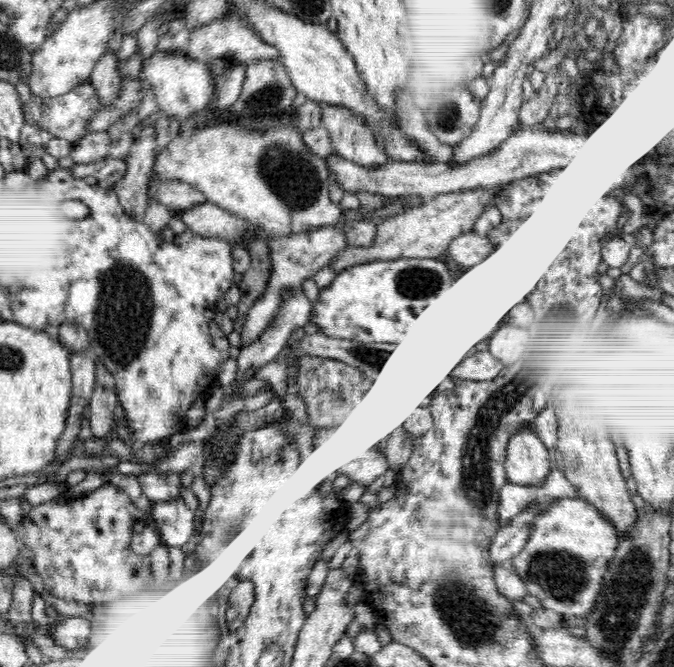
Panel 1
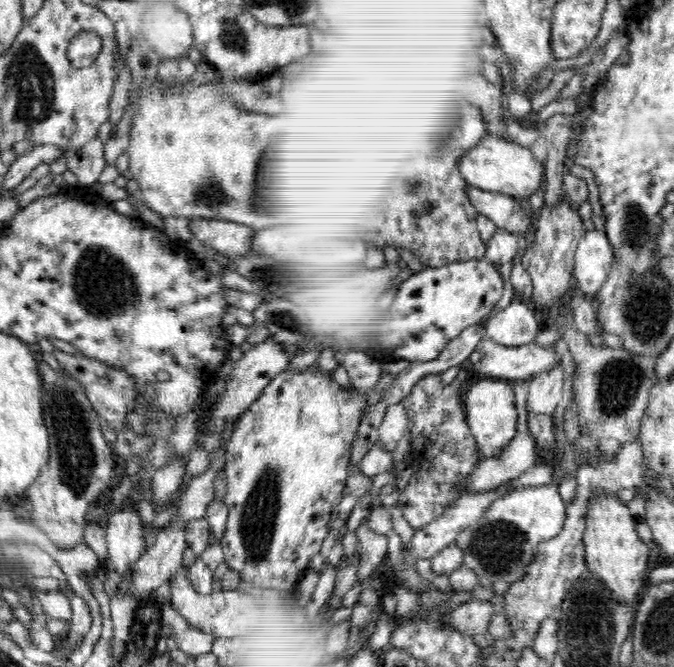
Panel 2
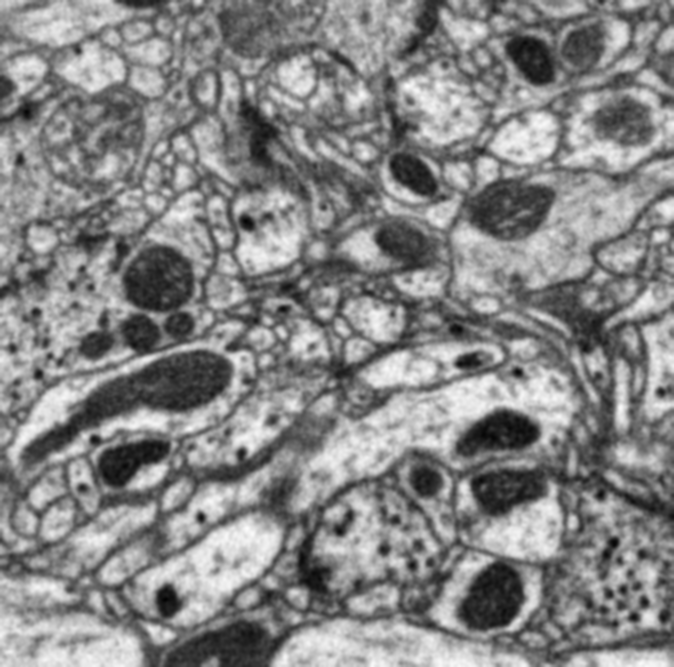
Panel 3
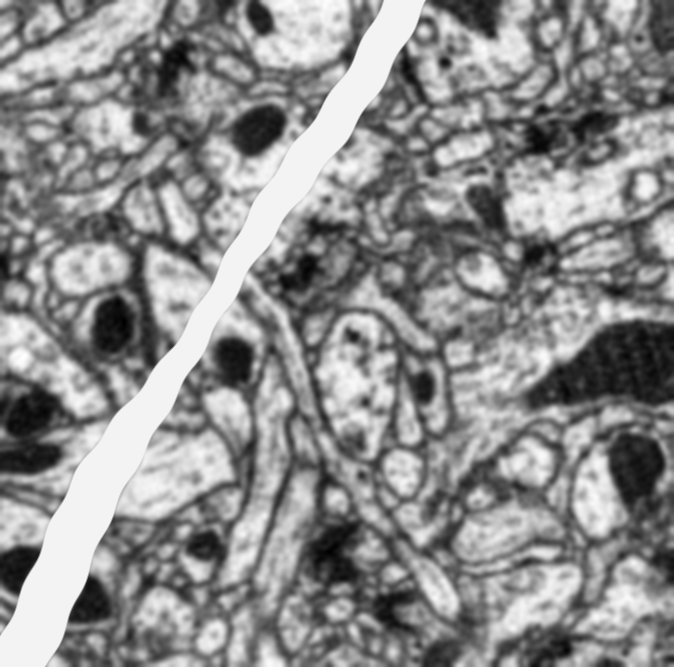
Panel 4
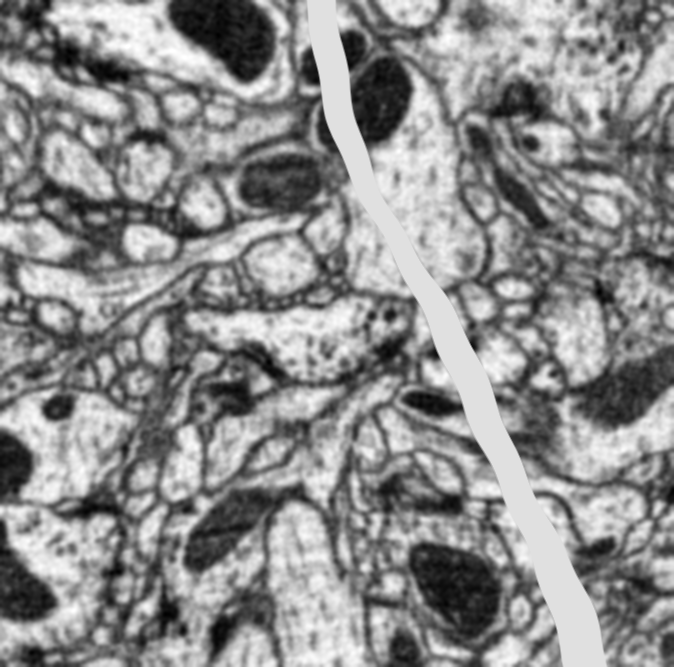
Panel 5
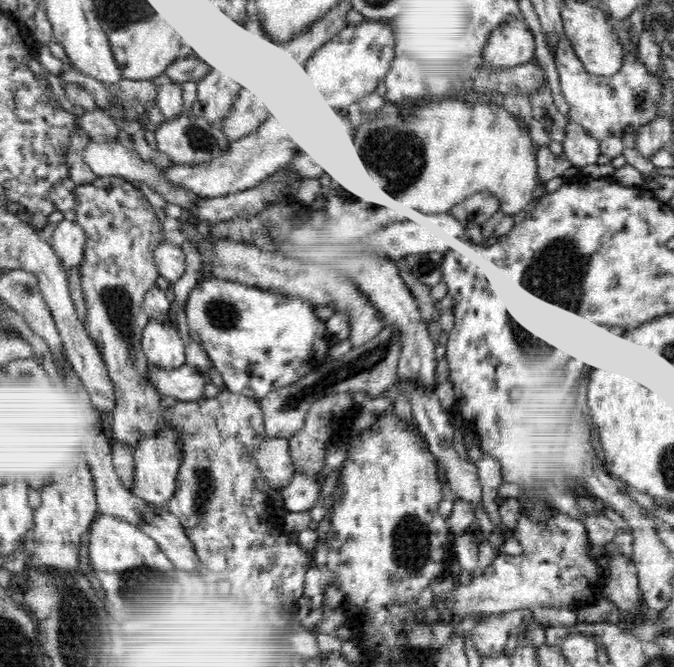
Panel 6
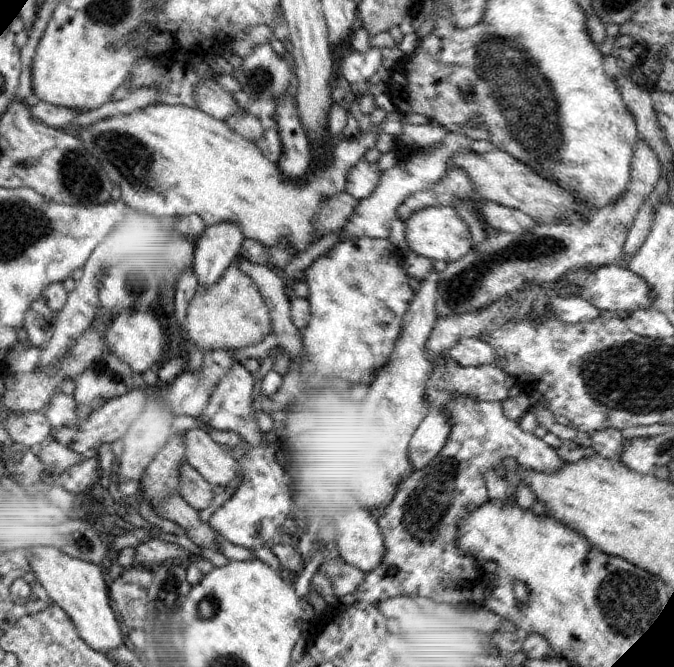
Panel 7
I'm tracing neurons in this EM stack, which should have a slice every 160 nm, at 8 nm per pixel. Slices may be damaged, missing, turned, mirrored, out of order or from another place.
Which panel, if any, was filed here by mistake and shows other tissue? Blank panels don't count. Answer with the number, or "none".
3

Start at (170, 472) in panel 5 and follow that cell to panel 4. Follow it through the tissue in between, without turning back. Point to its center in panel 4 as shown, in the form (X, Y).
(466, 146)

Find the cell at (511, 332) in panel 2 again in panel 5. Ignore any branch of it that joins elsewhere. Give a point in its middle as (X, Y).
(489, 356)

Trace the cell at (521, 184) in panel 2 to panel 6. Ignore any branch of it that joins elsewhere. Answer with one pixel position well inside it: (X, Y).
(348, 65)

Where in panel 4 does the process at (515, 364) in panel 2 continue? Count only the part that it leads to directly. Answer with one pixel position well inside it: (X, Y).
(408, 430)

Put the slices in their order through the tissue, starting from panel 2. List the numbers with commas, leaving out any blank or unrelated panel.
2, 6, 1, 4, 7, 5

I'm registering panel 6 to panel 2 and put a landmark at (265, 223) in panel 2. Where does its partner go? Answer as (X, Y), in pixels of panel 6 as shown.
(424, 204)

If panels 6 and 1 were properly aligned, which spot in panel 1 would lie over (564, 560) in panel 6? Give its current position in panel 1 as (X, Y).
(82, 546)

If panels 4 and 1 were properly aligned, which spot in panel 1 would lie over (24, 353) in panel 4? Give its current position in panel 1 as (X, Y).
(254, 16)

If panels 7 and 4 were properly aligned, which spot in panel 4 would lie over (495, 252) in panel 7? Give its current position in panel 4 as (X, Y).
(452, 466)

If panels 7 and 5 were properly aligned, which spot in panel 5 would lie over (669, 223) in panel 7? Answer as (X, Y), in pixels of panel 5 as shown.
(622, 504)

